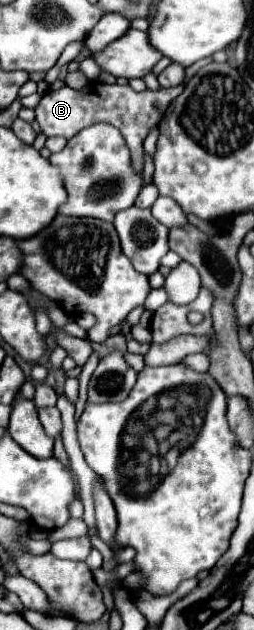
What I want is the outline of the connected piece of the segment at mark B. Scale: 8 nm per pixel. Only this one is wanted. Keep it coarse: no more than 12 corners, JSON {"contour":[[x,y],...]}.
{"contour":[[91,81],[49,89],[35,107],[45,137],[95,123],[121,131],[143,171],[143,141],[183,85],[135,93]]}

